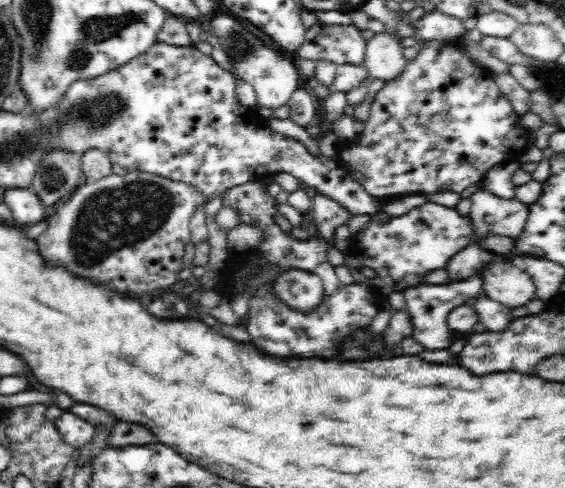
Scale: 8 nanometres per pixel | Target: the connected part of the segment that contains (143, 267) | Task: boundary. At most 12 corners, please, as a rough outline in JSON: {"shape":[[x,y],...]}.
{"shape":[[84,181],[38,237],[54,265],[142,295],[178,283],[198,187]]}

